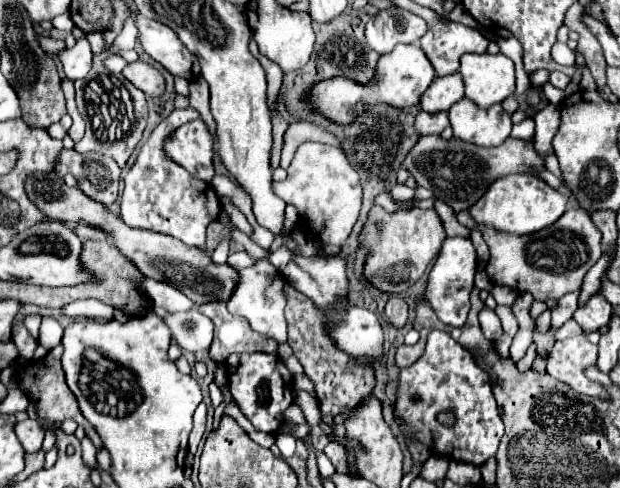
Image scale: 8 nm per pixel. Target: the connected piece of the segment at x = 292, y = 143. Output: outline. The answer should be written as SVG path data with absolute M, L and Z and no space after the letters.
M292 122L284 134L284 148L282 148L282 160L280 160L282 168L290 166L290 160L294 158L296 148L304 142L324 142L330 146L340 146L340 142L320 126L310 122Z

